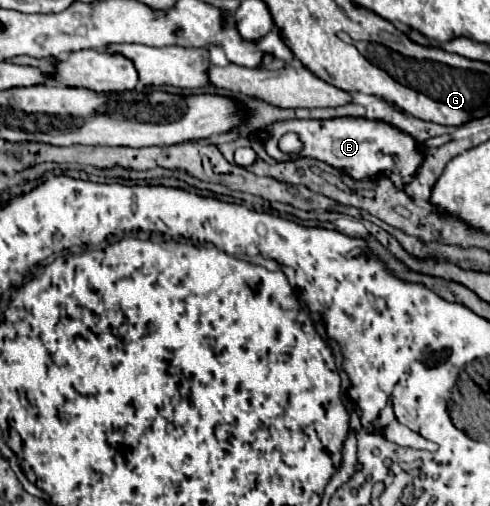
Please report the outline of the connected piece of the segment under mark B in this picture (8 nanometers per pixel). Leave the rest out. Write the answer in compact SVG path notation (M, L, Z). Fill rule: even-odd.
M333 117L333 119L289 119L289 121L277 121L273 125L267 125L265 129L255 129L247 133L249 141L259 143L269 157L275 161L285 161L281 149L277 147L277 141L285 133L297 133L303 141L303 151L299 157L293 159L305 159L311 157L315 161L323 161L329 167L339 169L347 177L355 181L375 181L383 171L393 171L399 175L401 183L407 185L413 181L417 169L425 161L425 147L411 135L399 131L397 127L385 123L385 121L375 121L375 119L365 119L365 117ZM261 133L267 133L269 139L263 139Z

